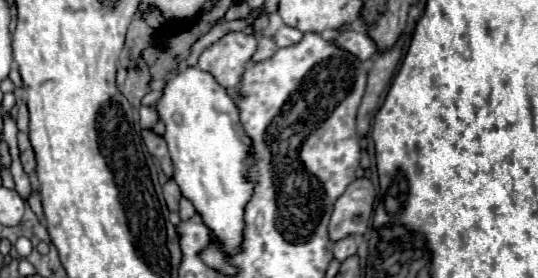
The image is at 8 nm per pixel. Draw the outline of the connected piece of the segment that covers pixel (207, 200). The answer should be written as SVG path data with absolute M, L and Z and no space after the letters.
M188 66L172 76L166 78L164 92L156 102L154 110L158 112L160 120L166 124L166 142L174 162L174 180L180 186L182 194L192 200L196 212L202 216L204 224L212 230L212 234L224 244L228 254L236 254L242 242L242 226L244 226L244 206L252 196L252 184L246 180L246 170L250 164L252 140L244 134L244 128L238 118L238 108L234 100L226 94L226 90L214 80L212 74Z

